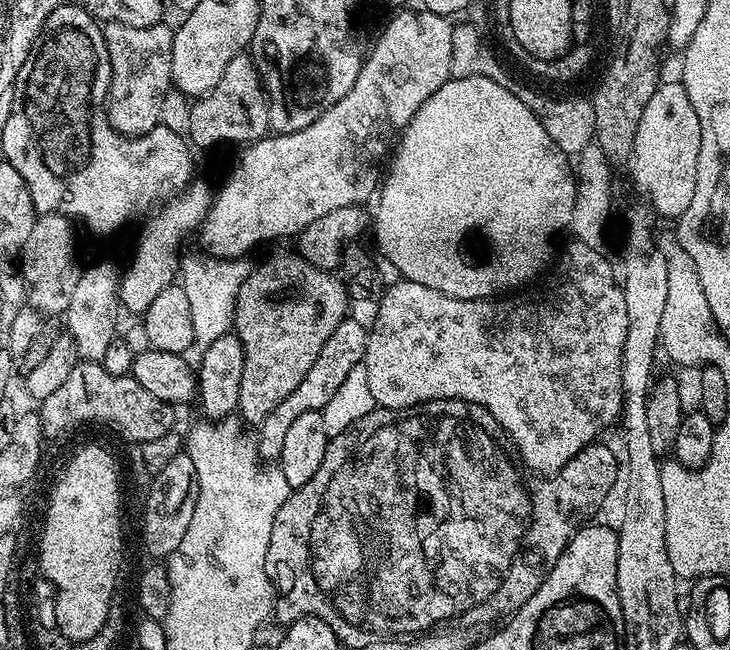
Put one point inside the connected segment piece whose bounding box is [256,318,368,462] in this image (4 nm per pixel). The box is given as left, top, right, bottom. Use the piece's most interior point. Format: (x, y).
(345, 348)

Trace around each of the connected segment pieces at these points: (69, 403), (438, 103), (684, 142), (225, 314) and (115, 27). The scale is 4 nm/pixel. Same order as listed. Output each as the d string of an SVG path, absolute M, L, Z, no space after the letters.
M77 362L74 370L70 370L66 382L50 394L39 405L40 423L44 425L45 437L52 438L55 432L64 432L75 424L113 424L121 428L136 442L162 438L162 434L173 431L173 405L162 402L150 394L150 390L142 387L131 374L112 377L104 369L103 363Z
M484 76L449 78L419 108L411 122L400 133L391 160L392 169L389 172L387 169L378 192L378 199L375 201L377 204L376 212L374 208L374 232L376 228L378 252L390 258L394 265L398 266L403 279L422 282L422 286L430 286L430 290L438 290L459 300L483 300L507 293L509 290L519 289L535 281L553 263L554 252L552 256L551 240L560 231L568 228L576 201L574 168L569 157L561 152L559 144L555 144L547 134L542 122L528 109L527 103L521 97L513 94L511 88L505 88L490 77Z
M683 83L657 84L636 127L630 161L637 186L648 195L645 196L647 203L661 217L679 218L686 206L690 206L690 198L698 182L698 154L701 146L702 126L698 114L694 114L694 102L690 102L690 94L686 94Z
M205 252L183 255L180 259L180 283L189 299L190 316L193 319L194 338L190 346L182 353L184 361L193 370L201 366L202 358L211 342L216 342L233 327L233 310L236 308L238 290L249 276L252 266L248 260L218 259Z
M106 22L103 25L103 40L107 44L112 68L111 85L108 88L108 121L122 136L144 136L159 124L164 98L171 89L171 56L173 29L161 22L152 27L122 26L121 23Z

